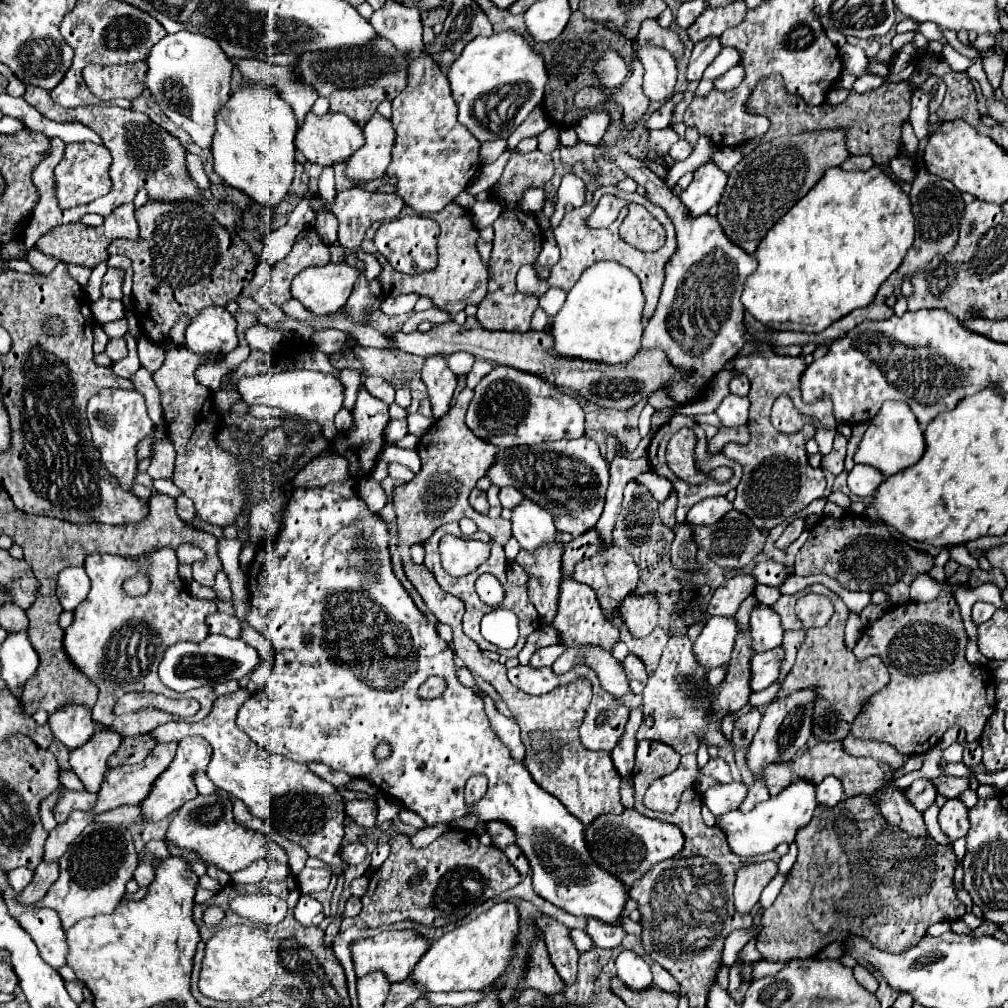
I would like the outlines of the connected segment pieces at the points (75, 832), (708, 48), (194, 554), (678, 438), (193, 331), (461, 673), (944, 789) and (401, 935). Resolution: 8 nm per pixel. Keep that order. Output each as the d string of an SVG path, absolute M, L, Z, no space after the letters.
M71 812L69 818L63 824L57 824L47 838L45 844L45 860L59 860L67 846L79 836L79 832L91 822L91 814L89 812Z
M709 36L701 40L699 44L695 44L691 60L689 60L689 68L687 68L687 80L699 80L703 70L719 56L721 50L723 50L721 40L715 36Z
M184 543L177 548L177 558L179 562L193 564L193 562L205 560L205 553L192 544Z
M681 428L677 434L673 434L667 446L669 468L689 484L701 484L708 479L708 475L697 470L695 444L695 432L691 428Z
M223 306L203 308L185 330L185 346L199 354L227 354L239 346L237 322Z
M457 668L457 678L459 678L459 682L461 682L463 686L471 688L477 696L483 696L483 692L477 688L477 684L475 684L475 680L473 680L473 674L471 674L467 668Z
M939 776L933 778L937 792L945 798L957 798L961 792L969 790L969 778L953 778L953 776Z
M409 928L409 930L387 930L387 932L381 932L381 934L375 934L371 938L355 940L353 946L351 946L353 962L355 962L355 972L361 978L361 976L365 976L369 972L383 970L385 976L391 982L401 982L401 980L411 976L415 964L429 950L429 946L431 946L431 940L425 938L423 934L419 934L413 928Z

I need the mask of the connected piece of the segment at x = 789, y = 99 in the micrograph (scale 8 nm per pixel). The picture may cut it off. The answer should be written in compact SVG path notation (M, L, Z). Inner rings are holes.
M771 76L757 84L757 88L751 94L751 100L747 106L751 112L759 112L771 120L771 128L765 136L765 140L773 140L787 134L799 134L799 132L811 132L821 128L845 128L847 132L847 146L851 154L869 154L875 164L889 164L893 156L897 156L897 146L901 140L901 124L907 120L907 104L911 100L911 90L907 88L907 82L885 82L883 86L865 92L855 94L851 92L847 100L839 106L831 104L819 104L809 106L801 100L797 94L789 94L783 86L781 76Z

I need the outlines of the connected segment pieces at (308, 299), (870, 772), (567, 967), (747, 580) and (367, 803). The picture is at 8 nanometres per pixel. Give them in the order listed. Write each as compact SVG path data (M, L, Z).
M347 262L307 268L293 278L291 294L315 314L337 312L347 302L359 276L361 270Z
M819 742L817 746L809 748L805 754L801 754L793 762L793 772L797 776L809 778L811 782L823 780L825 776L837 776L843 782L845 796L857 796L857 794L873 796L879 792L879 788L883 786L885 780L893 778L893 770L887 764L871 760L871 758L855 758L843 750L841 742Z
M543 916L539 920L539 924L545 930L545 944L547 944L547 950L551 956L551 964L555 966L555 970L559 972L563 982L567 986L571 986L577 976L579 952L575 950L573 942L569 938L569 928L559 924L551 916Z
M735 574L725 580L719 588L715 588L713 598L707 606L709 616L735 616L739 604L751 596L757 588L757 580L753 574Z
M373 798L351 800L345 804L345 812L351 820L355 820L363 828L375 828L377 826L377 804Z

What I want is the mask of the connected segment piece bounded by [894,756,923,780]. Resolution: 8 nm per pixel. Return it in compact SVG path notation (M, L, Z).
M911 756L911 758L905 762L903 769L897 770L895 772L894 780L900 778L904 774L911 772L911 770L919 770L919 768L921 768L921 764L923 764L923 758L921 758L921 756Z

